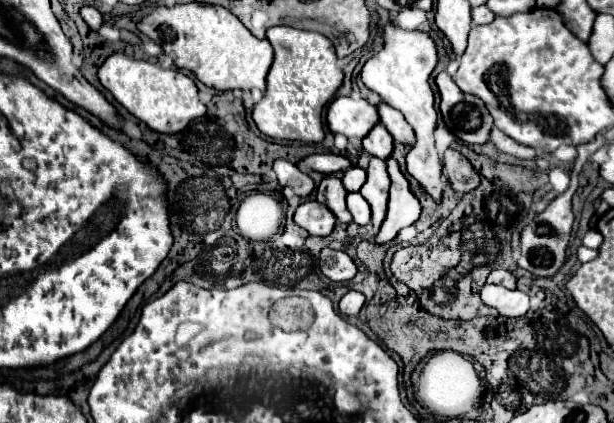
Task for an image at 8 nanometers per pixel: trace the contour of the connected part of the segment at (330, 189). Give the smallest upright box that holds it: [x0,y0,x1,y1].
[315,176,351,222]

